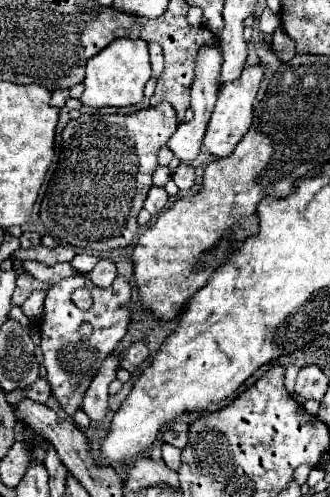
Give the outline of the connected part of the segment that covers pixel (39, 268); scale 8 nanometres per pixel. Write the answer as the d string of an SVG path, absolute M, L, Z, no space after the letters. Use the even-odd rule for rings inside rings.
M26 260L26 262L24 262L24 270L30 272L32 276L36 276L38 280L48 282L50 286L54 286L54 284L60 282L62 278L78 276L78 270L74 270L72 264L68 264L68 262L56 264L56 266L44 266L44 264L40 264L40 262L30 262L30 260Z

